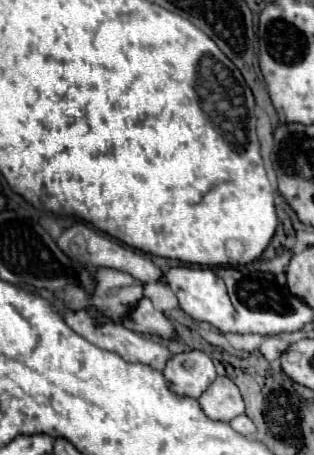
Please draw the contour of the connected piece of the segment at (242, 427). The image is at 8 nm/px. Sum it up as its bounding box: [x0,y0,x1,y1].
[230,415,256,437]

